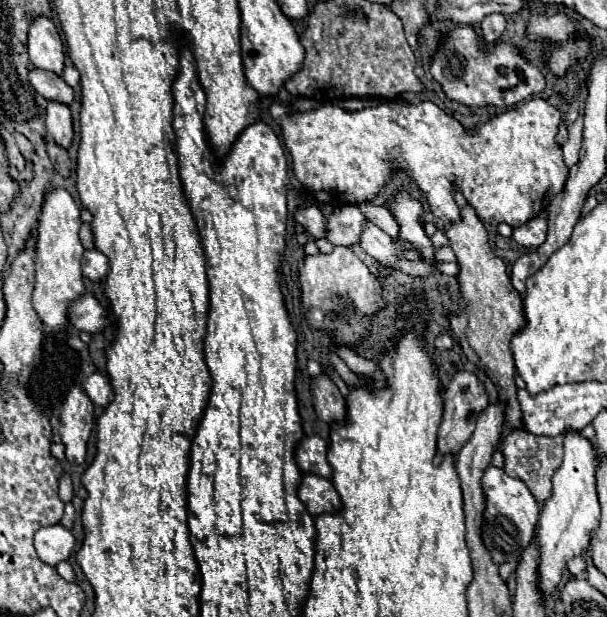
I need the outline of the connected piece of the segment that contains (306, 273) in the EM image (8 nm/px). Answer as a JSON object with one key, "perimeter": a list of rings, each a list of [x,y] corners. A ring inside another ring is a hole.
{"perimeter":[[[335,247],[333,253],[317,253],[305,257],[299,273],[301,301],[309,311],[309,325],[321,327],[327,333],[335,333],[341,343],[355,343],[369,327],[369,315],[375,313],[383,301],[379,299],[379,283],[363,261],[359,261],[349,247]]]}

